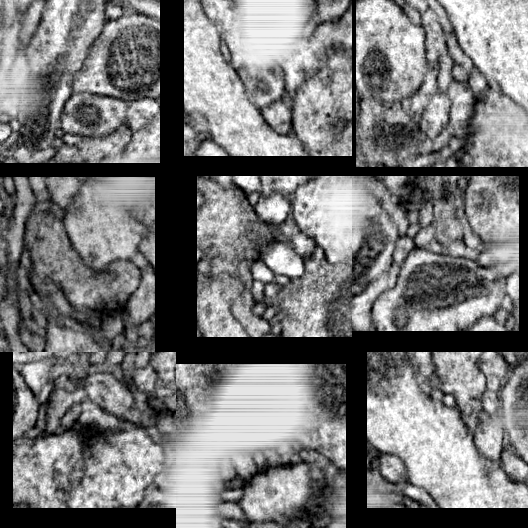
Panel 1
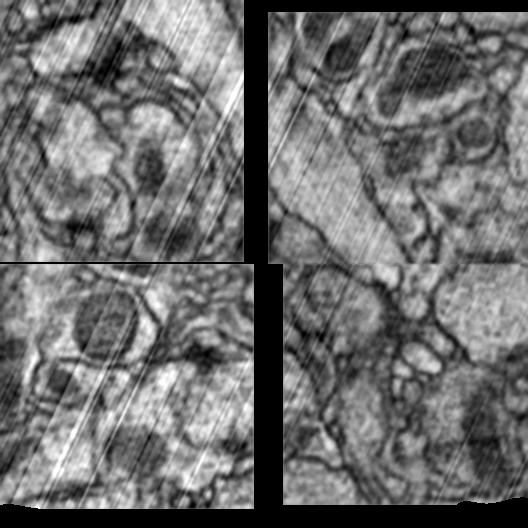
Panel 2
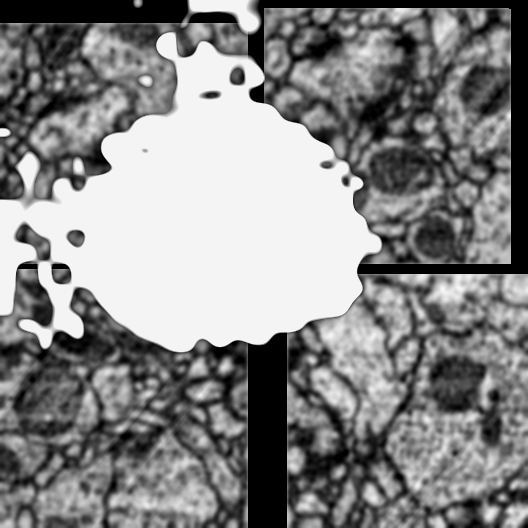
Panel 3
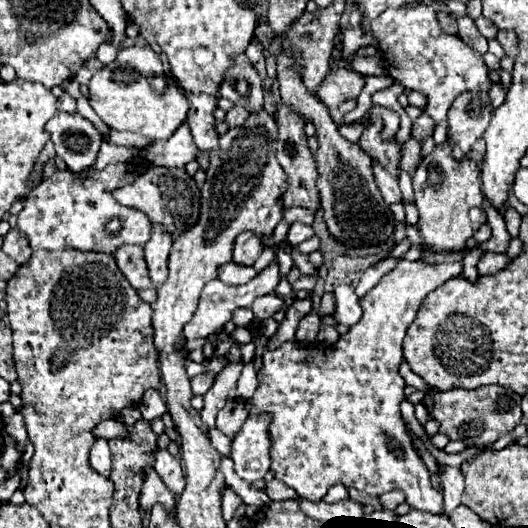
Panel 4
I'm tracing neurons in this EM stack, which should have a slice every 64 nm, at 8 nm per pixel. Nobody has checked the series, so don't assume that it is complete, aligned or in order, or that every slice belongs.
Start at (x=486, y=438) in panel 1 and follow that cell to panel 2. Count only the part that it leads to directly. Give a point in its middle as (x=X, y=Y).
(x=278, y=53)

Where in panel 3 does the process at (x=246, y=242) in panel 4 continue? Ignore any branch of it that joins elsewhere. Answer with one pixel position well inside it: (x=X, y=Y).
(x=308, y=337)

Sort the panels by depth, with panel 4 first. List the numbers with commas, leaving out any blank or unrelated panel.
4, 3, 2, 1

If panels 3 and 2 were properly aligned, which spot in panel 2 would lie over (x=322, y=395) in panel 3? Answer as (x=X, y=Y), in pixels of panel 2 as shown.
(x=363, y=270)

